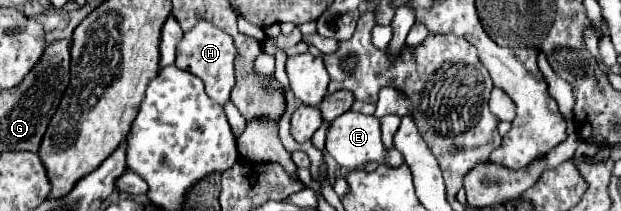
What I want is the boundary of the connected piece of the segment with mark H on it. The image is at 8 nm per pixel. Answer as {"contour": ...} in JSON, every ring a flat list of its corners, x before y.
{"contour":[[201,20,193,30,185,32,183,40,177,44,175,66,199,76,205,84,205,92,209,94,209,98,219,104,225,104,229,100,231,88,235,86,233,60,235,60,235,46,231,42,231,36,219,28,213,28,213,24]]}

